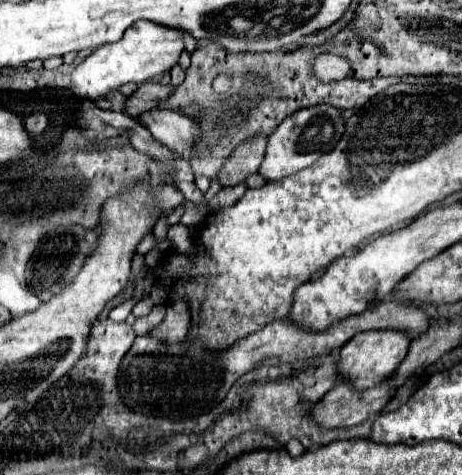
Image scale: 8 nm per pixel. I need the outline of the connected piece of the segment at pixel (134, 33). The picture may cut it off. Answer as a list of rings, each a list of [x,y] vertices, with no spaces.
[[[135,22],[119,42],[99,46],[89,58],[85,58],[71,74],[73,88],[77,96],[97,100],[103,94],[127,84],[143,84],[149,78],[155,80],[161,74],[169,72],[183,52],[183,34],[181,30],[171,30],[169,26],[155,26],[153,22]]]

